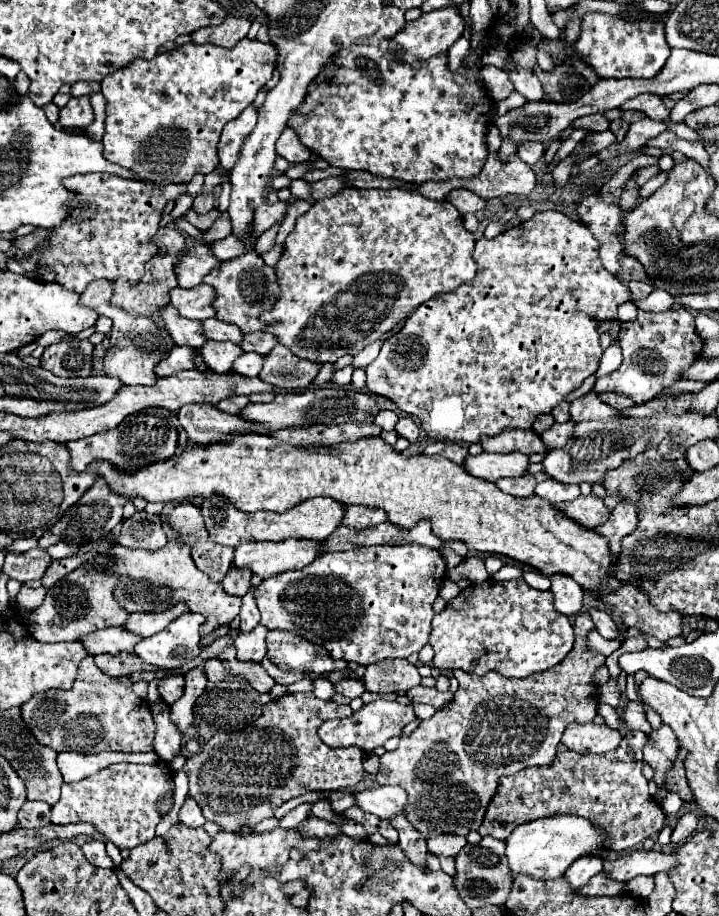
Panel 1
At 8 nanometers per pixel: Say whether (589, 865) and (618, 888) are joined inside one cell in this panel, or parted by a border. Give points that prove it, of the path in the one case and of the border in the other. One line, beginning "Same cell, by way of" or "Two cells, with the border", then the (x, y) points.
Two cells, with the border (575, 891), (579, 891), (579, 889), (582, 886), (585, 886), (596, 874), (599, 874), (601, 871), (603, 871)

